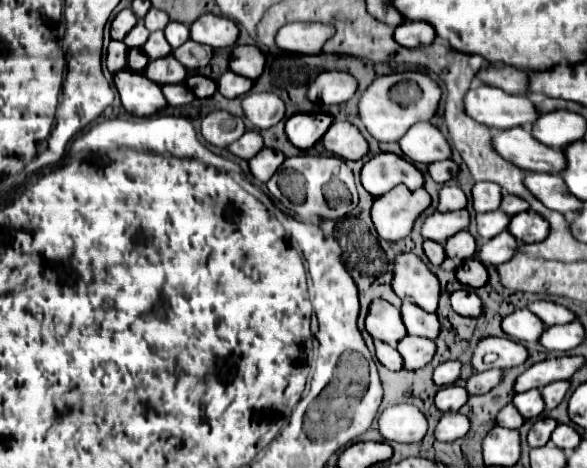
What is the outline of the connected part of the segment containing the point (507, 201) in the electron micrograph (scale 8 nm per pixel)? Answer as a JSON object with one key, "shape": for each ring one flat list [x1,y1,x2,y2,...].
{"shape":[[502,196,502,202,500,202,500,210,502,212,506,212,510,218,512,216,516,216,516,214,520,214,520,212,524,212,524,210,528,210,528,202,524,202,524,200,520,200,520,198,516,198,516,196]]}

